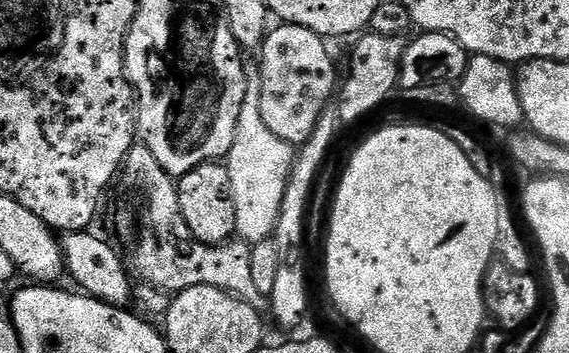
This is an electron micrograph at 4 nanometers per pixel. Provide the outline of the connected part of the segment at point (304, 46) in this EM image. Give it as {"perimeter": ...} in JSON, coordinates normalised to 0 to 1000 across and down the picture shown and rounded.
{"perimeter":[[[490,65],[462,108],[459,130],[459,331],[473,368],[480,371],[487,391],[501,397],[506,408],[524,416],[536,408],[550,382],[557,360],[557,343],[583,295],[592,263],[592,229],[589,241],[589,173],[575,142],[576,119],[561,93],[543,88],[543,76],[527,71],[506,71]]]}

